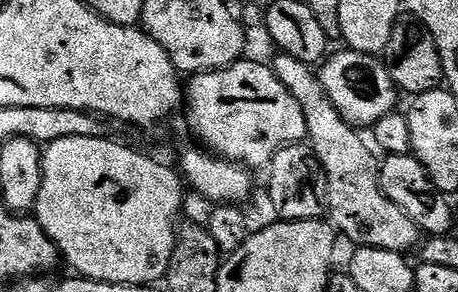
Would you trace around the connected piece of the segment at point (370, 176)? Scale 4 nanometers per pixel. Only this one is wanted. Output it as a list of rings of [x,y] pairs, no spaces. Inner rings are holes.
[[[284,53],[274,54],[271,66],[275,77],[299,101],[303,117],[307,121],[308,146],[313,148],[317,159],[325,171],[325,194],[327,215],[332,226],[341,231],[357,247],[374,247],[388,251],[408,252],[408,247],[416,248],[419,243],[419,229],[381,191],[379,182],[379,159],[370,144],[360,139],[358,128],[352,127],[335,109],[321,84],[318,72],[312,66]],[[369,147],[370,151],[369,152]],[[341,230],[341,231],[340,231]]]

